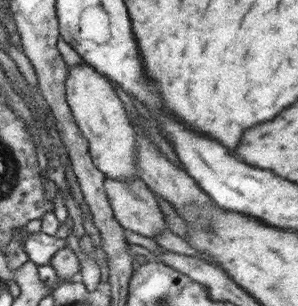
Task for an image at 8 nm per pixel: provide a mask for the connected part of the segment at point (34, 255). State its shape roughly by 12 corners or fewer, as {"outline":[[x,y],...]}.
{"outline":[[41,232],[21,235],[29,261],[50,264],[66,238]]}

